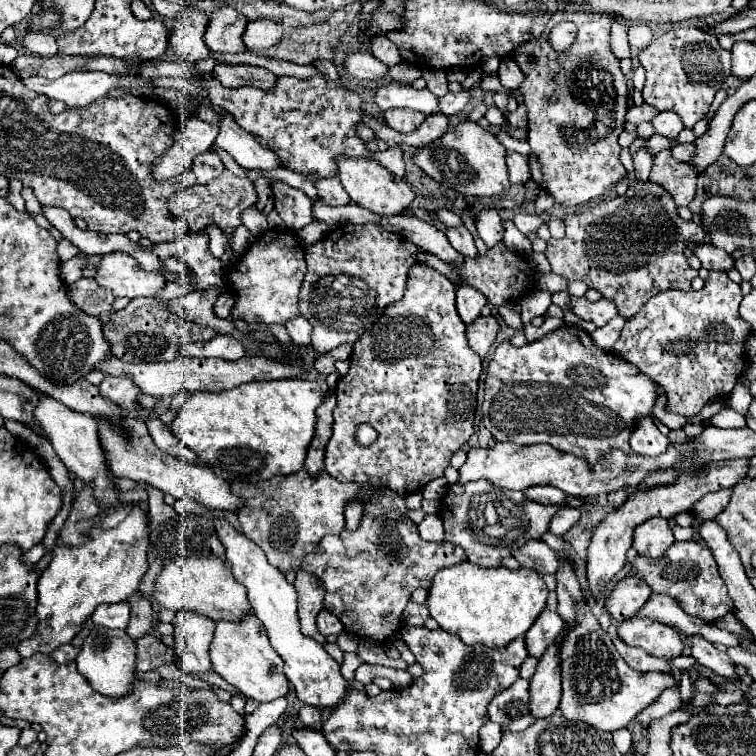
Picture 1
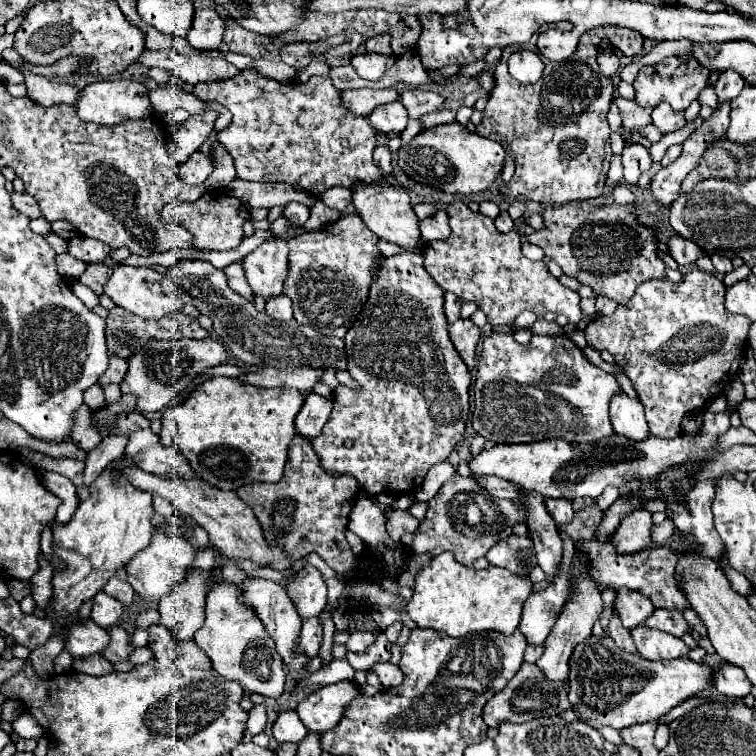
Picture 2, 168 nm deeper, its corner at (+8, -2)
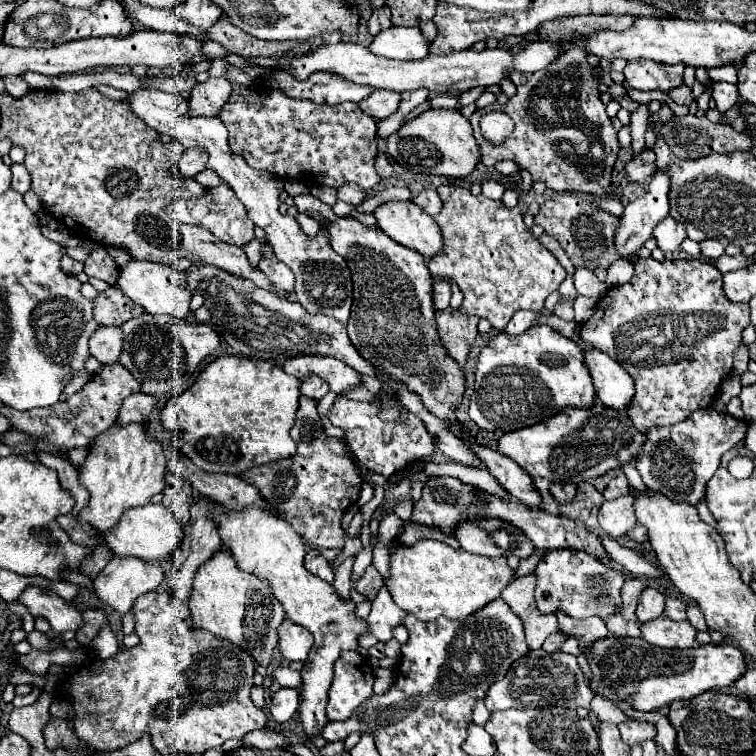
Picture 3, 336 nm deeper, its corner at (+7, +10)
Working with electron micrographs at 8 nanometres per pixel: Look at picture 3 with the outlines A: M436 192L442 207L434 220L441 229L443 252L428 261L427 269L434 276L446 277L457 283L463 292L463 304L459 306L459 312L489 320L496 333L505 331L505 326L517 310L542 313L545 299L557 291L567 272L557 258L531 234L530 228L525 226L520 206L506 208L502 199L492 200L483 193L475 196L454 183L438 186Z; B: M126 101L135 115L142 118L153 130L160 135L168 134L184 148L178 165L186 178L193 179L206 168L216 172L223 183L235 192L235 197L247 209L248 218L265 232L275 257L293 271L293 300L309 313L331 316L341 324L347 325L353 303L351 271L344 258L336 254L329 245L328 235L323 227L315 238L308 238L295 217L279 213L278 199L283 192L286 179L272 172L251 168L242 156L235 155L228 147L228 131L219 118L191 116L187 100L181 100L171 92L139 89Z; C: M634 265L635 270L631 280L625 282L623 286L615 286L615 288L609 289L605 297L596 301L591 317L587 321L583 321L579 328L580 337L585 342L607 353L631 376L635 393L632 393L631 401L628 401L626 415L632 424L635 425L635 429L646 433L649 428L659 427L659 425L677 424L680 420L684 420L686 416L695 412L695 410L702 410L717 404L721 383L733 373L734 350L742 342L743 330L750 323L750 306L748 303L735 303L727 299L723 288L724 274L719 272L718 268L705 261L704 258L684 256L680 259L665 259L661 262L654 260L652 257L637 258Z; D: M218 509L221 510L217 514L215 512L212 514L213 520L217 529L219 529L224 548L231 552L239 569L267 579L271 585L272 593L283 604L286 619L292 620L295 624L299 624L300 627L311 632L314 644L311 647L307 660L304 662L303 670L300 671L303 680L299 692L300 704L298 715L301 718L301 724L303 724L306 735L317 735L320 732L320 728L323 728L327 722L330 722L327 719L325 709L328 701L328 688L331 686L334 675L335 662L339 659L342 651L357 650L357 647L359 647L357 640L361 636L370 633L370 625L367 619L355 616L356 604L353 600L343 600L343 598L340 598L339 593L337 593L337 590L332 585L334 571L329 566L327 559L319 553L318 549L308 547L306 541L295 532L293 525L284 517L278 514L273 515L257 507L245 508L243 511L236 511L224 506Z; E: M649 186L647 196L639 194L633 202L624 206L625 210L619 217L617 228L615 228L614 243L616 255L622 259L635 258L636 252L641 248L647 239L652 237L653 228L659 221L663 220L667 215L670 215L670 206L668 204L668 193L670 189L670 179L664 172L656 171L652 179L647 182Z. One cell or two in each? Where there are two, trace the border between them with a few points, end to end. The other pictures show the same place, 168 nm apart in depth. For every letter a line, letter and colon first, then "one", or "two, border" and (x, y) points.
A: one
B: two, border (184, 149), (200, 147), (207, 154), (207, 168)
C: one
D: two, border (307, 546), (303, 556), (304, 567), (331, 584)
E: one

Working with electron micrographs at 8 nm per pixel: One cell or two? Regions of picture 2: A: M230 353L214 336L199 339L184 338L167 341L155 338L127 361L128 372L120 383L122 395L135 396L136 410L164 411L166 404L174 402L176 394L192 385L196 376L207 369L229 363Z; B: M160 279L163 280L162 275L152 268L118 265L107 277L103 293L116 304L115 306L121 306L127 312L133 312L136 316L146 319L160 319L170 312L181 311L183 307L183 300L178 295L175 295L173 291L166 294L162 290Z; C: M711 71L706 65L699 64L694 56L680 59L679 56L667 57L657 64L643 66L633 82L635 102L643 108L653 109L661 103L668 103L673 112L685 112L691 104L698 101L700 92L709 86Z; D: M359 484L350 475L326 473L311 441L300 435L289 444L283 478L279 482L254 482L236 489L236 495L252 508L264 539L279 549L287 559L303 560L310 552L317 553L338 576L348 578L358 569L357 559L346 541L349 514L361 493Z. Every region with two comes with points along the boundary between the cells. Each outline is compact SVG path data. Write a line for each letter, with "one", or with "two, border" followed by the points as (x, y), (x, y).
A: one
B: one
C: one
D: one

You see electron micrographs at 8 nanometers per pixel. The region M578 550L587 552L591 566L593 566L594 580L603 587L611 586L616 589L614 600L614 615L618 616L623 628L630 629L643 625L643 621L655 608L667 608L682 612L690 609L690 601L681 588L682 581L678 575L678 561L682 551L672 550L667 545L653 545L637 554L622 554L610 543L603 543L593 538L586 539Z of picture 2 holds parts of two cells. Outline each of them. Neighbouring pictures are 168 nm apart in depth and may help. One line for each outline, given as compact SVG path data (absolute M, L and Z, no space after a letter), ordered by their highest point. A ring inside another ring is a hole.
M593 538L586 539L578 550L587 552L591 566L593 566L594 580L603 587L611 586L613 589L629 588L638 590L642 595L650 598L655 608L667 608L682 612L690 609L690 601L681 588L682 581L678 575L678 561L681 560L682 551L672 550L667 545L653 545L637 554L622 554L612 547L610 543L603 543Z
M629 588L616 589L614 600L614 615L618 616L623 628L630 629L643 625L643 621L654 611L655 607L650 598L642 595L638 590Z

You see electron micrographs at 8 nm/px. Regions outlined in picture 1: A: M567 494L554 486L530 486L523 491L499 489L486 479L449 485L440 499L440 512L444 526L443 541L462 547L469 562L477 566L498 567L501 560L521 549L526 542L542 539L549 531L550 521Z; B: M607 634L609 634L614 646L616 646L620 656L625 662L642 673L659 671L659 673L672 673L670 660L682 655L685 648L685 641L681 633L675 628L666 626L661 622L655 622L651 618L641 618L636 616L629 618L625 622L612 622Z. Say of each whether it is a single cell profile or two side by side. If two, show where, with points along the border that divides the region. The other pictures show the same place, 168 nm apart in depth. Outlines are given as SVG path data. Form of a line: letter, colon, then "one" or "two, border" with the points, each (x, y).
A: two, border (523, 491), (529, 499), (534, 501), (561, 505)
B: two, border (616, 623), (615, 628), (618, 636), (627, 644), (637, 646), (650, 654), (669, 660)

